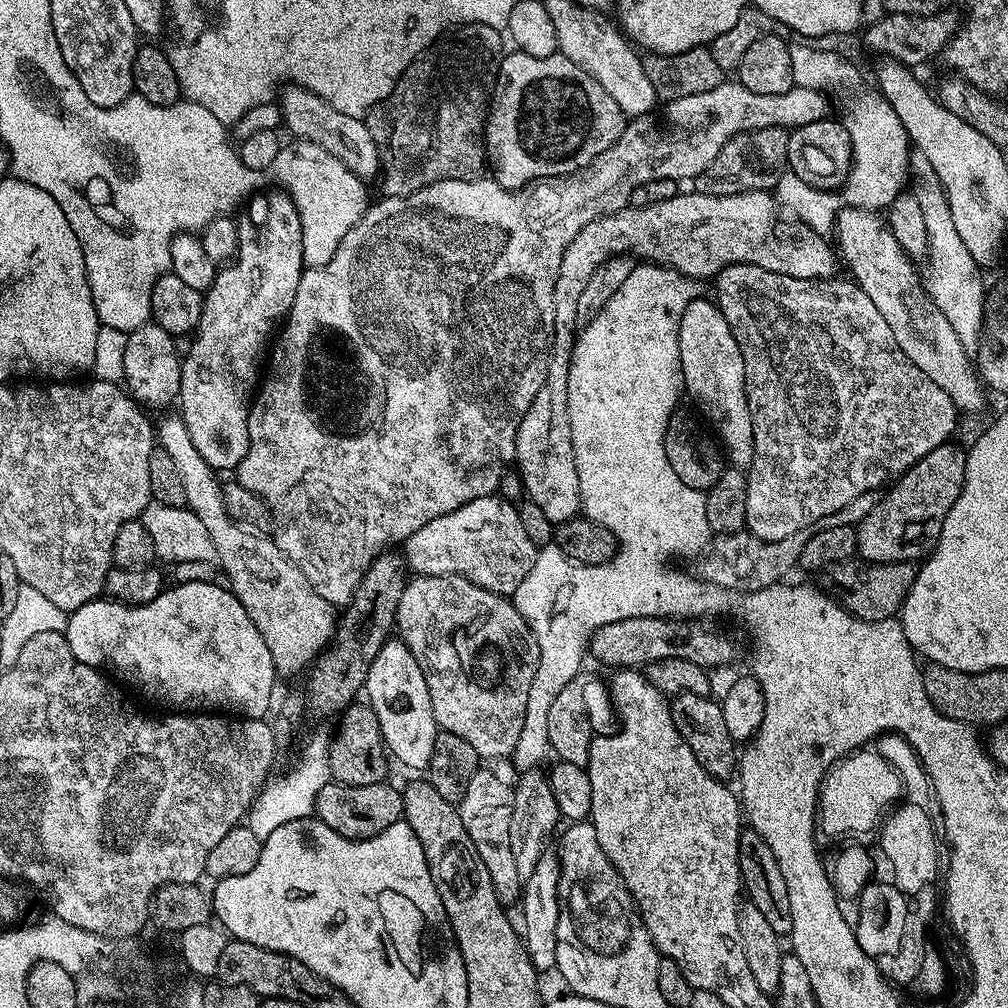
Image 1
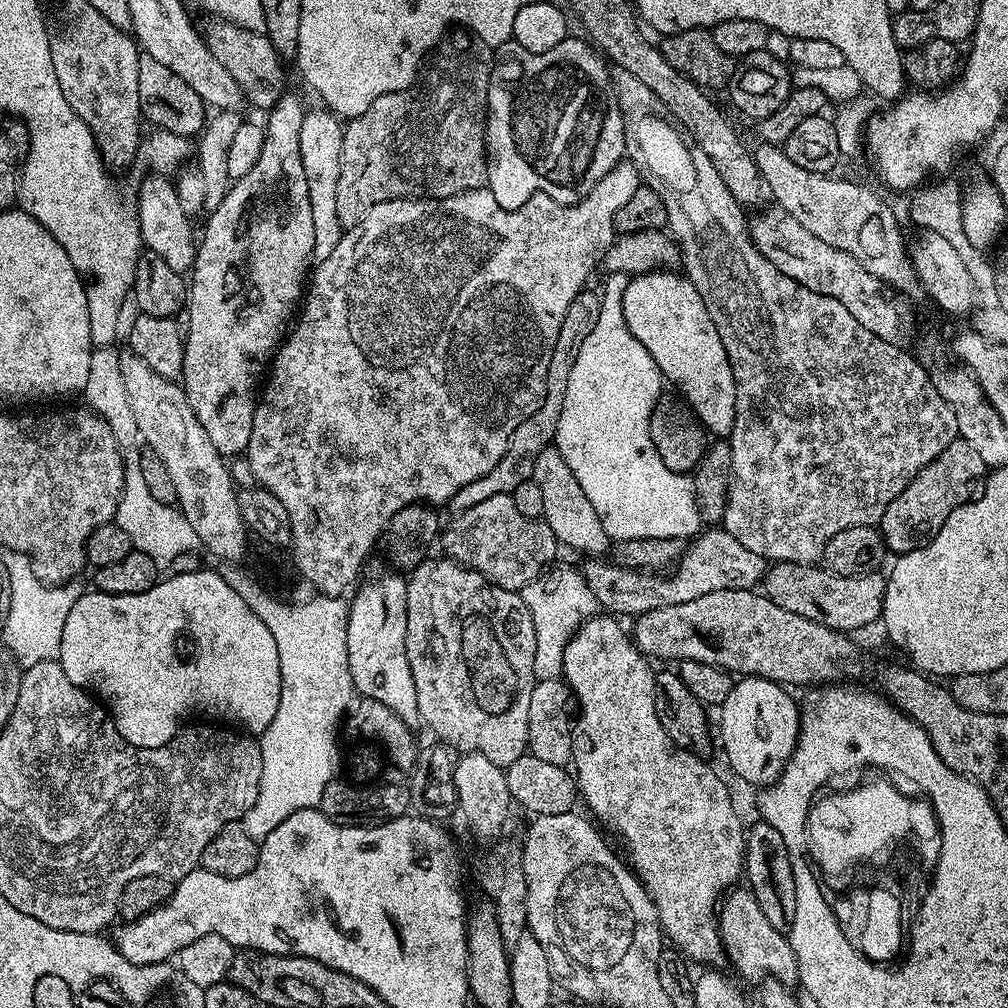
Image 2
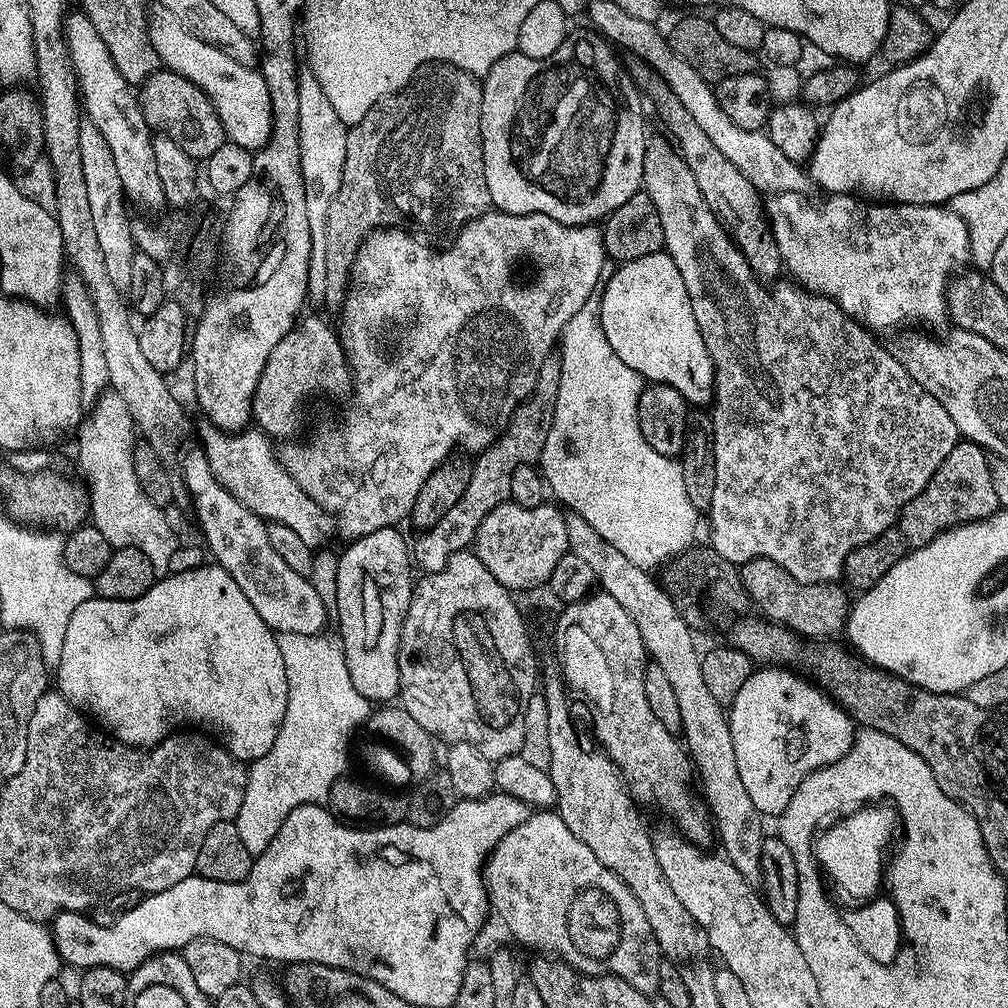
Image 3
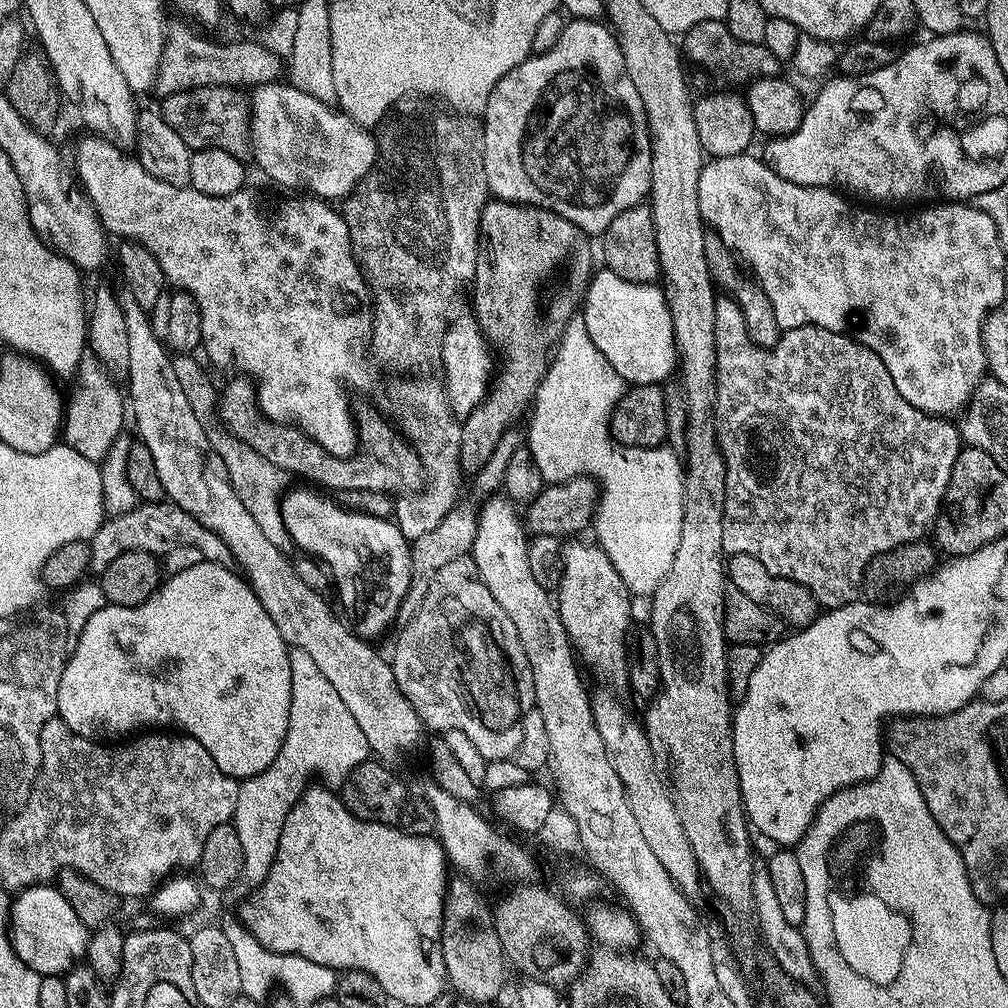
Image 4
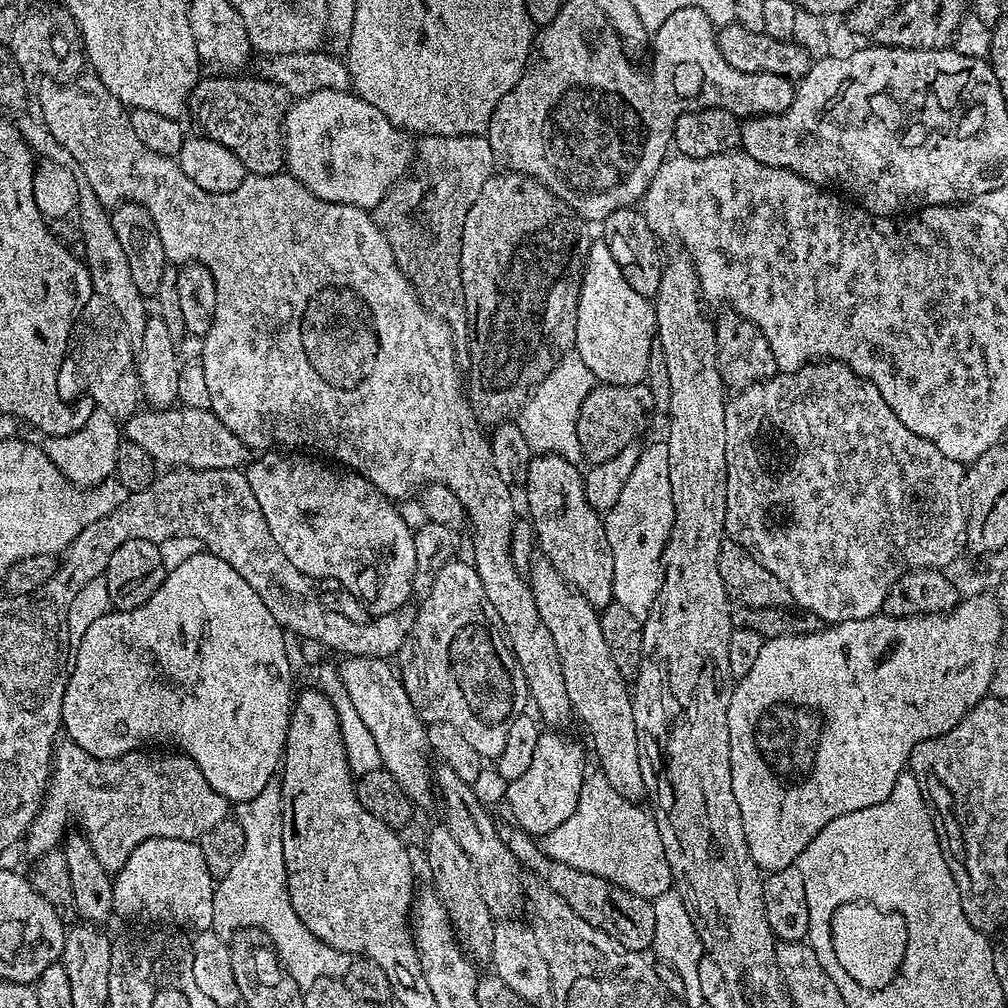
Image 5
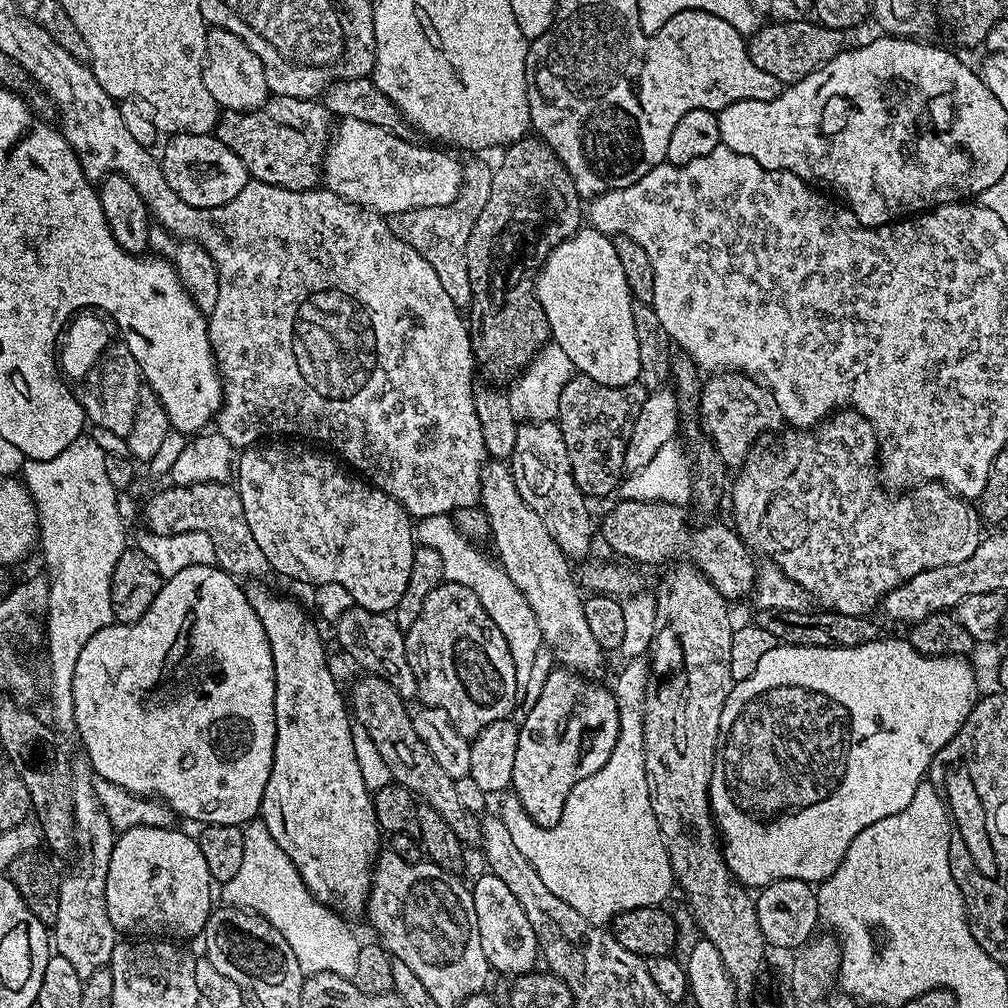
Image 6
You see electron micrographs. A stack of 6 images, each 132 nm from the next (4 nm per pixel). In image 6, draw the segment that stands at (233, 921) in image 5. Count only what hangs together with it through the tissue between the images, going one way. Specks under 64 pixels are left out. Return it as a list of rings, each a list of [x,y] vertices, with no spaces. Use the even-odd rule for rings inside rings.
[[[257,818],[249,820],[243,825],[244,841],[246,846],[242,849],[242,866],[238,874],[230,878],[219,889],[220,896],[225,905],[230,908],[245,908],[248,912],[258,914],[286,938],[290,950],[298,958],[298,966],[302,966],[305,974],[314,972],[331,972],[339,976],[352,977],[358,967],[358,950],[361,941],[356,940],[347,919],[339,912],[332,911],[322,902],[310,894],[306,882],[302,882],[302,874],[290,862],[286,850],[274,842],[270,830],[264,821]]]

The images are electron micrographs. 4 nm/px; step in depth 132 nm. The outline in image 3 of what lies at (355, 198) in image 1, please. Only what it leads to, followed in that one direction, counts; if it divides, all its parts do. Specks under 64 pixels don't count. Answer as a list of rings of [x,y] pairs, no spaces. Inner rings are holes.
[[[311,70],[300,72],[298,82],[298,130],[300,131],[300,173],[306,190],[306,218],[310,222],[312,239],[312,272],[322,274],[326,270],[326,214],[330,214],[330,202],[342,186],[342,170],[346,162],[346,138],[349,125],[338,118],[337,111],[326,98],[322,82]]]

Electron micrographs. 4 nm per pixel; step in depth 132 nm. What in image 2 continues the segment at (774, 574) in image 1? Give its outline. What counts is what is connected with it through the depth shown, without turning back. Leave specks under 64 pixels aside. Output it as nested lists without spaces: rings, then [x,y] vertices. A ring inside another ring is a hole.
[[[710,528],[699,533],[687,545],[670,577],[665,573],[623,568],[614,562],[606,564],[606,561],[598,558],[590,558],[586,562],[580,572],[594,594],[597,605],[603,611],[622,618],[634,618],[662,606],[682,605],[715,590],[755,589],[763,581],[768,569],[768,562],[764,557],[746,550],[723,528]]]

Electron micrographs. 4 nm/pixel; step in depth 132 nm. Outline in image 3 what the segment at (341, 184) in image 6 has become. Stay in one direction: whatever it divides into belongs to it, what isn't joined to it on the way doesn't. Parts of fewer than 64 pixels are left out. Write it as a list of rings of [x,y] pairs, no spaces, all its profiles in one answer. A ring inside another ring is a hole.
[[[156,6],[147,17],[148,37],[152,43],[152,48],[158,54],[161,65],[169,72],[177,72],[182,78],[194,82],[203,92],[212,99],[212,105],[218,110],[218,118],[222,118],[225,137],[231,143],[238,144],[249,150],[259,150],[268,143],[272,137],[272,103],[270,102],[270,90],[266,88],[264,76],[251,63],[243,60],[230,58],[218,46],[210,46],[210,42],[202,42],[186,27],[175,15],[170,14],[170,10]]]

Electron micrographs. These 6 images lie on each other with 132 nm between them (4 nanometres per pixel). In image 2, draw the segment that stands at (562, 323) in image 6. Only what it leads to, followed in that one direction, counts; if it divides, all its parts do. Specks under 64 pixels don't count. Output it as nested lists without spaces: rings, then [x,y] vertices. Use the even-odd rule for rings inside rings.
[[[657,270],[654,272],[641,272],[633,275],[628,281],[624,297],[622,298],[622,314],[624,315],[626,326],[630,330],[630,334],[634,334],[634,338],[638,338],[638,342],[642,342],[642,346],[646,346],[646,350],[650,354],[650,358],[654,358],[661,376],[664,377],[669,385],[673,384],[677,388],[673,389],[692,407],[694,414],[700,419],[701,424],[703,424],[705,433],[711,434],[716,438],[726,438],[730,435],[734,426],[734,402],[736,401],[734,370],[730,370],[730,358],[726,354],[726,346],[722,346],[722,338],[718,334],[717,328],[714,327],[714,321],[710,319],[710,313],[706,311],[706,302],[702,302],[702,294],[698,294],[698,290],[694,290],[691,282],[686,278],[682,278],[679,271]]]

